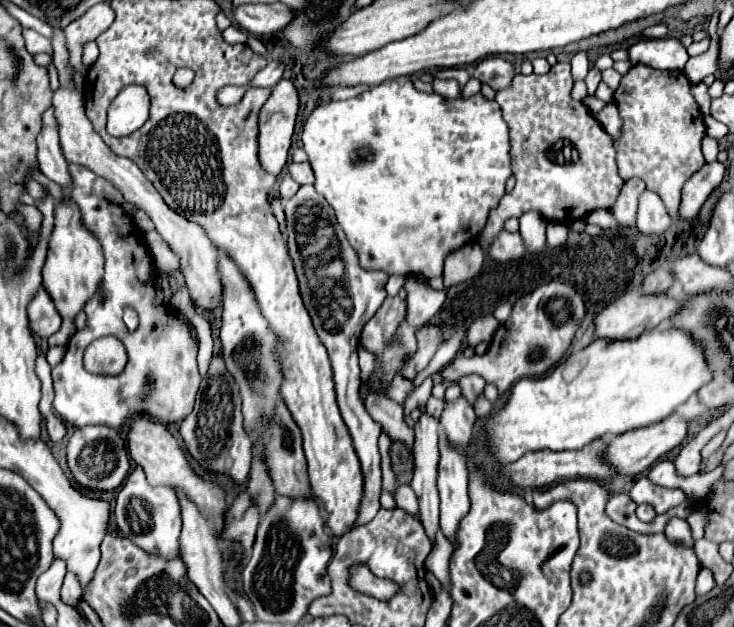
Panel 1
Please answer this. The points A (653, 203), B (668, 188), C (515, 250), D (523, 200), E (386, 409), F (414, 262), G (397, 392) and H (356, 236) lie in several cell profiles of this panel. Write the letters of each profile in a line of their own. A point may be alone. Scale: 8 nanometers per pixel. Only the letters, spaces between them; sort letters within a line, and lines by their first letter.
A
B
C
D
E
F H
G

